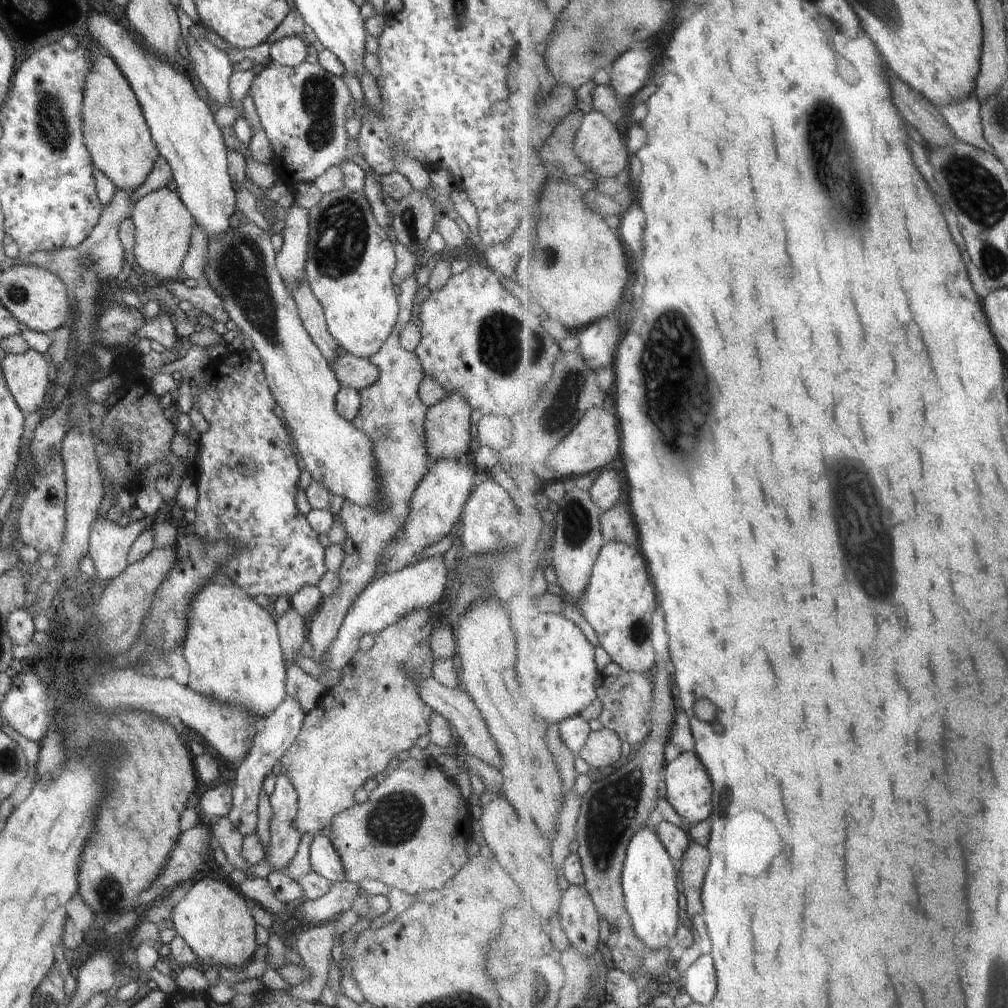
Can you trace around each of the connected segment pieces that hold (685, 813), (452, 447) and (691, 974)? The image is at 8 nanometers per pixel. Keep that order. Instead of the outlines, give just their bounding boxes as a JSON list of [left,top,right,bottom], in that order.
[[665,752,714,825],[424,391,475,464],[680,945,718,1006]]

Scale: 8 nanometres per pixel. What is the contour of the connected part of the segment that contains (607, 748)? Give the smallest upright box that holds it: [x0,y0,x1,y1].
[580,729,624,768]

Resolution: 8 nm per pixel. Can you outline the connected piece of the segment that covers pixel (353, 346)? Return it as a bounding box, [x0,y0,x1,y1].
[305,187,399,360]

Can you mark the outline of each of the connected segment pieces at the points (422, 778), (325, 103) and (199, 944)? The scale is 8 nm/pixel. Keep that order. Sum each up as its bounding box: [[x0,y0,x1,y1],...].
[[328,757,472,895],[249,61,353,192],[171,877,256,967]]

